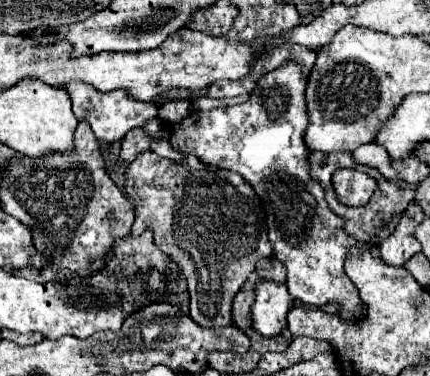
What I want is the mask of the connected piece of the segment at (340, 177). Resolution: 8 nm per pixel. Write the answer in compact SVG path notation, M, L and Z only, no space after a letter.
M339 169L331 179L339 203L347 207L365 205L377 189L377 181L373 177L353 169Z

